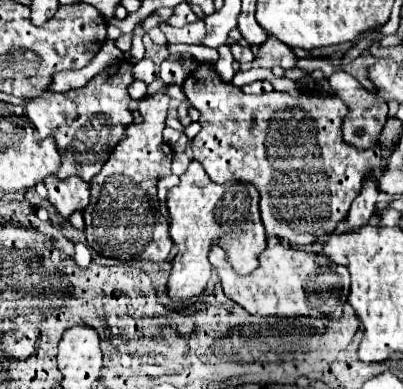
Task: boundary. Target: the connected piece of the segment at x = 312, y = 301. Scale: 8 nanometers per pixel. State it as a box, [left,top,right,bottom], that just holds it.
[209,241,349,317]

